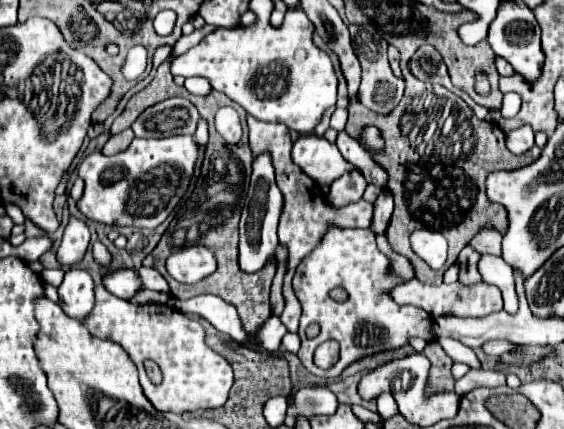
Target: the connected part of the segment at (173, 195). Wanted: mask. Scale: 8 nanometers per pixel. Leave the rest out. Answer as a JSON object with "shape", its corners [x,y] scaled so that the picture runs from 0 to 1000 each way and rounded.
{"shape":[[[346,317],[285,326],[239,322],[222,354],[204,364],[165,354],[140,387],[140,410],[151,420],[151,448],[137,480],[154,508],[179,522],[278,531],[332,448],[349,364],[353,336]]]}

